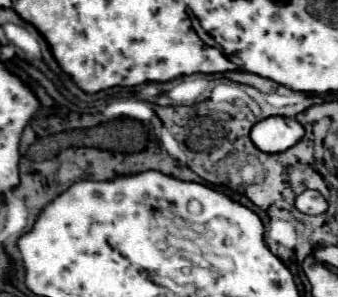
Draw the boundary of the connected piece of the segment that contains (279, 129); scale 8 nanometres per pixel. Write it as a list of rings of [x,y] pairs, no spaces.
[[[267,117],[251,129],[253,143],[265,153],[281,153],[293,147],[303,137],[303,127],[291,117]]]

